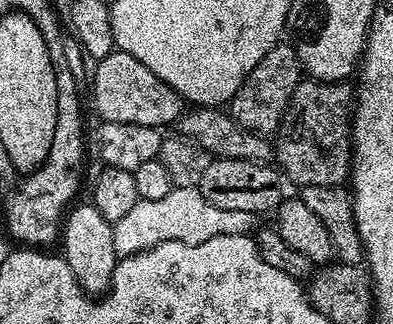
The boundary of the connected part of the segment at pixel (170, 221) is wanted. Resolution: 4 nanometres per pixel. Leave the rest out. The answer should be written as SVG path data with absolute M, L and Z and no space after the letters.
M176 187L168 197L160 201L139 199L136 205L120 221L112 224L114 228L114 248L119 257L135 255L152 249L164 241L184 241L185 243L203 243L212 237L221 235L240 235L255 230L256 216L243 211L229 211L212 205L202 196L197 187Z

